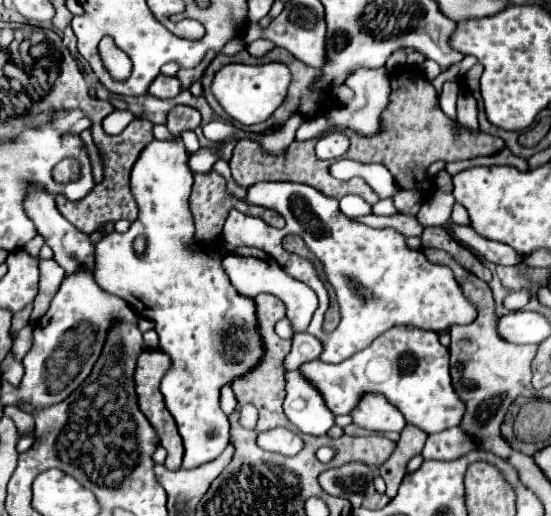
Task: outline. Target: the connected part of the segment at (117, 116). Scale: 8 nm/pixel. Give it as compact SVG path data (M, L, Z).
M115 110L102 121L102 127L108 135L117 135L134 119L128 110Z

